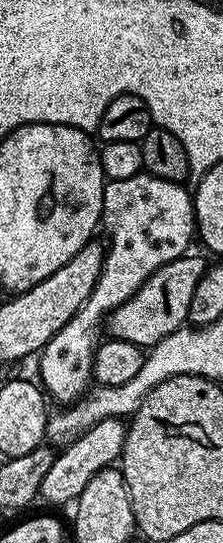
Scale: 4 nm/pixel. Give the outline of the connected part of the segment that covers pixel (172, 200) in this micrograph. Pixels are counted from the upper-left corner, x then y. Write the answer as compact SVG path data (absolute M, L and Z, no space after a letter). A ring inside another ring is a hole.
M141 174L134 178L108 180L105 183L102 228L103 231L108 231L108 240L106 239L102 270L98 274L98 280L94 282L92 293L86 298L86 302L78 310L78 314L74 314L74 318L70 318L70 322L66 322L66 326L62 326L62 330L58 330L58 334L54 334L54 338L50 338L50 342L38 353L38 361L40 360L39 383L42 385L43 391L51 399L53 396L60 406L68 406L79 401L89 391L92 380L92 356L96 352L97 344L102 339L100 328L106 318L111 316L118 306L122 306L122 302L129 300L144 285L146 278L150 278L150 274L154 274L154 270L166 266L166 262L174 262L179 256L185 255L191 249L188 247L191 246L192 240L194 244L194 237L197 235L196 206L193 193L189 189L187 192L184 187L183 183L175 184L166 178L147 174Z

